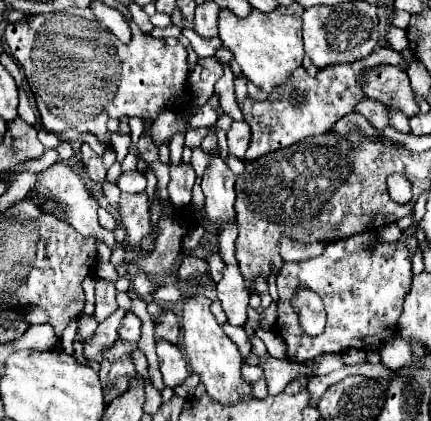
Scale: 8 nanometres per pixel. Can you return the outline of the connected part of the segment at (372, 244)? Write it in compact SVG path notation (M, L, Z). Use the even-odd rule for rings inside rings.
M380 230L354 234L352 238L336 240L326 250L306 262L286 262L276 276L278 286L278 320L276 330L288 344L288 358L308 362L330 352L344 352L348 348L378 350L388 338L396 336L396 322L402 314L402 302L410 290L412 262L406 244L384 242ZM298 286L314 290L326 308L326 328L320 336L310 338L298 324L298 314L290 306L292 292Z

